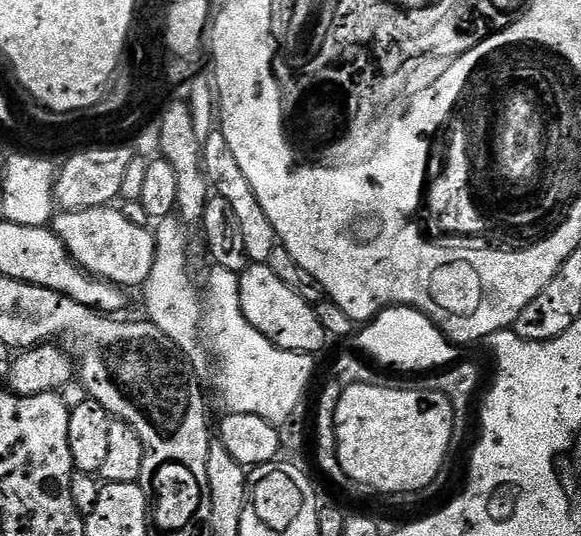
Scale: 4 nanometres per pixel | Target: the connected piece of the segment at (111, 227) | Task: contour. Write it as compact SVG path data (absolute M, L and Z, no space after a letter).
M114 206L59 211L54 216L54 233L64 242L72 258L91 276L109 280L127 290L141 289L152 274L156 262L154 232L147 226L136 226L125 211Z

